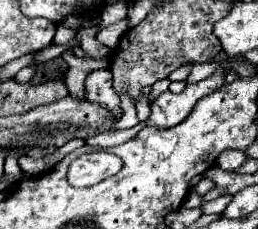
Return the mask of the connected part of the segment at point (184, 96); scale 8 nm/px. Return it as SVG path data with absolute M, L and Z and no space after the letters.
M227 62L221 64L219 70L215 70L213 76L197 82L197 84L187 84L187 88L181 94L173 94L173 92L163 92L153 104L151 104L151 116L145 122L147 126L153 128L171 128L177 126L179 122L183 122L189 112L193 110L193 106L197 104L197 100L201 100L205 94L217 90L219 86L223 86L223 72L229 70Z

